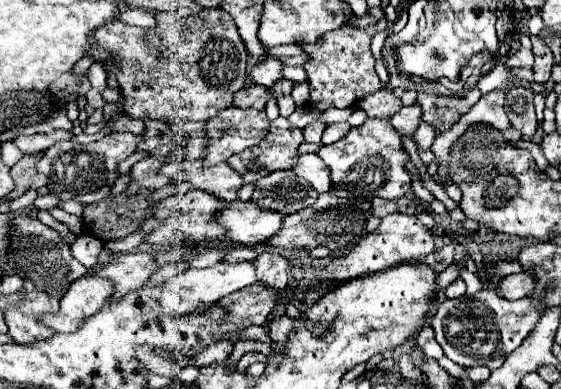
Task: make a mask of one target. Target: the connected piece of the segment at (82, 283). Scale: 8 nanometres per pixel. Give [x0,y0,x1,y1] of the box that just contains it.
[44,274,112,332]

